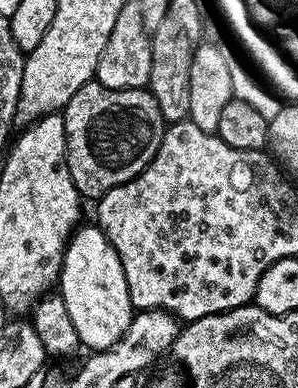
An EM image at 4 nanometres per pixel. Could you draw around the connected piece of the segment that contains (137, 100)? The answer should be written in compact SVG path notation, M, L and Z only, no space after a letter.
M97 79L72 95L62 118L70 178L86 199L100 199L112 187L120 187L140 175L156 155L164 132L160 107L146 89L109 89Z

